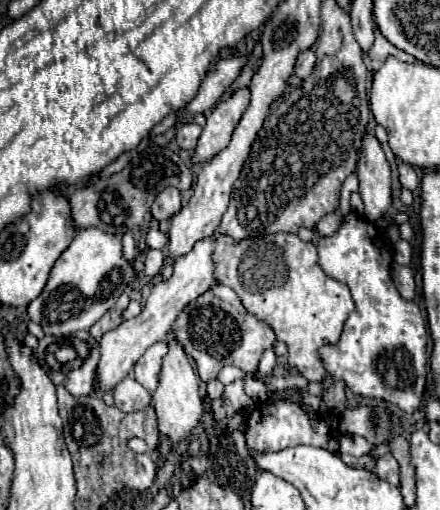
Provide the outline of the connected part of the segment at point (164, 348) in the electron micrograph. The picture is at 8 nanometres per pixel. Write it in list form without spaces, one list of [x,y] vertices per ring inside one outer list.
[[[165,341],[157,342],[150,346],[135,364],[135,380],[145,386],[149,392],[155,392],[159,384],[159,372],[161,372],[161,360],[169,352],[169,346]]]

